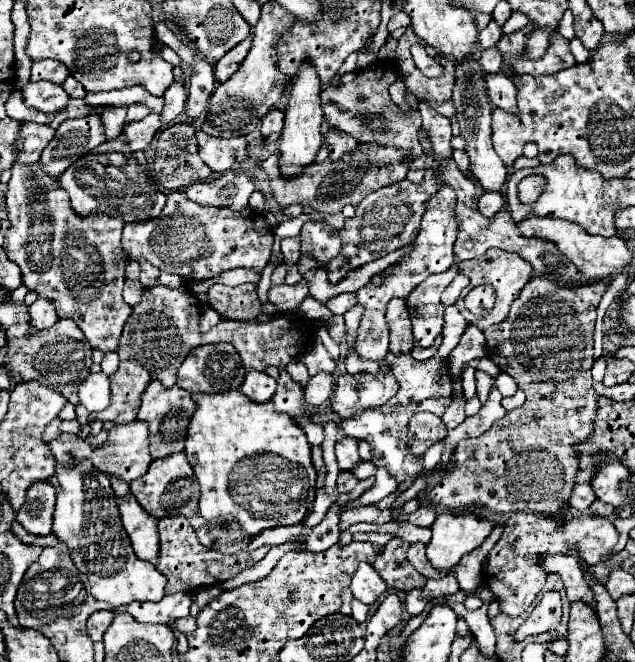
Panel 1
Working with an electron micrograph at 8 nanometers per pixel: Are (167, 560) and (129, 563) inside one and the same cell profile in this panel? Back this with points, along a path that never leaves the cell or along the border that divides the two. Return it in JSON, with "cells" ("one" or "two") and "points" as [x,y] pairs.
{"cells":"two","points":[[155,564],[155,566],[158,568],[158,571],[161,571],[167,577],[165,594]]}

